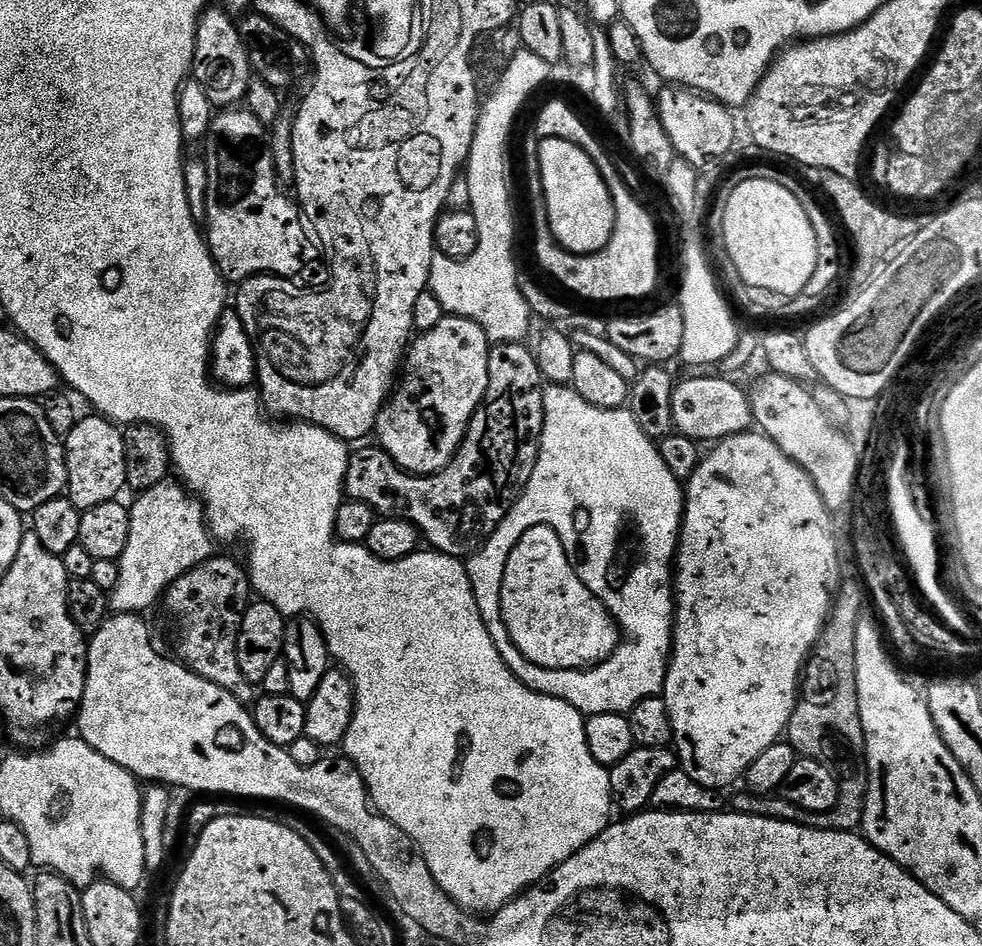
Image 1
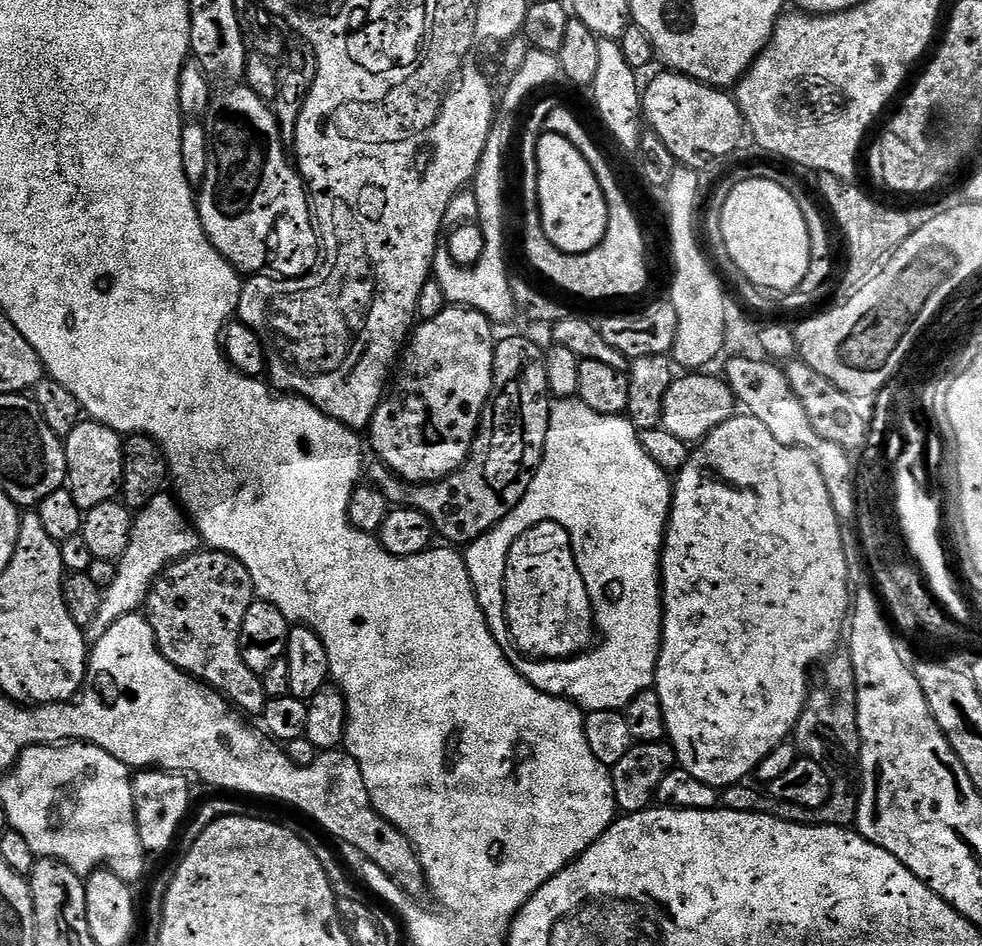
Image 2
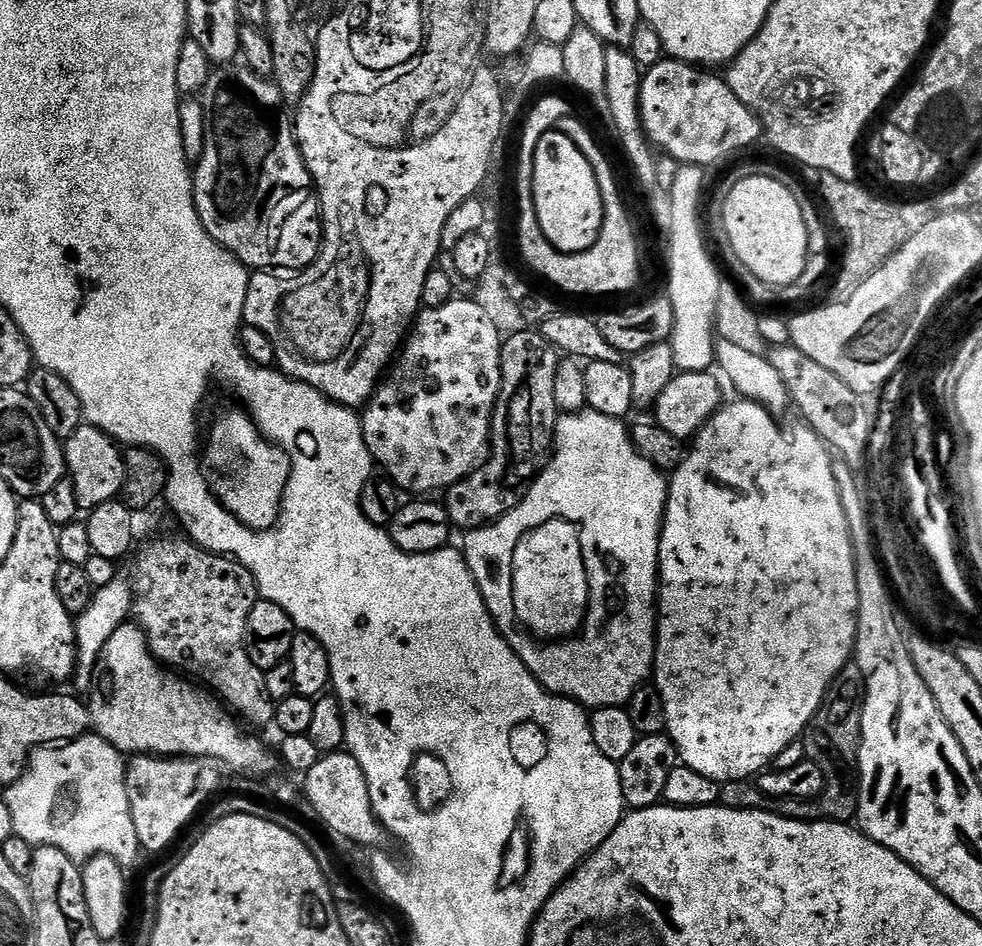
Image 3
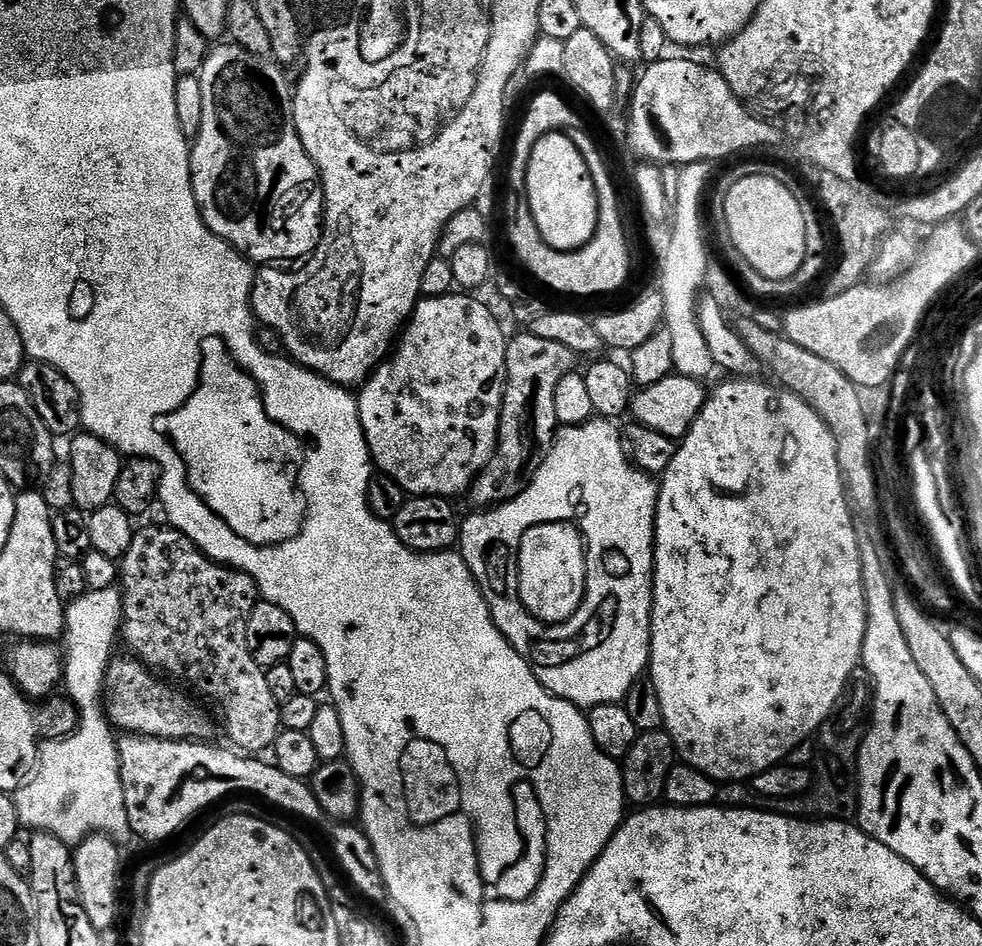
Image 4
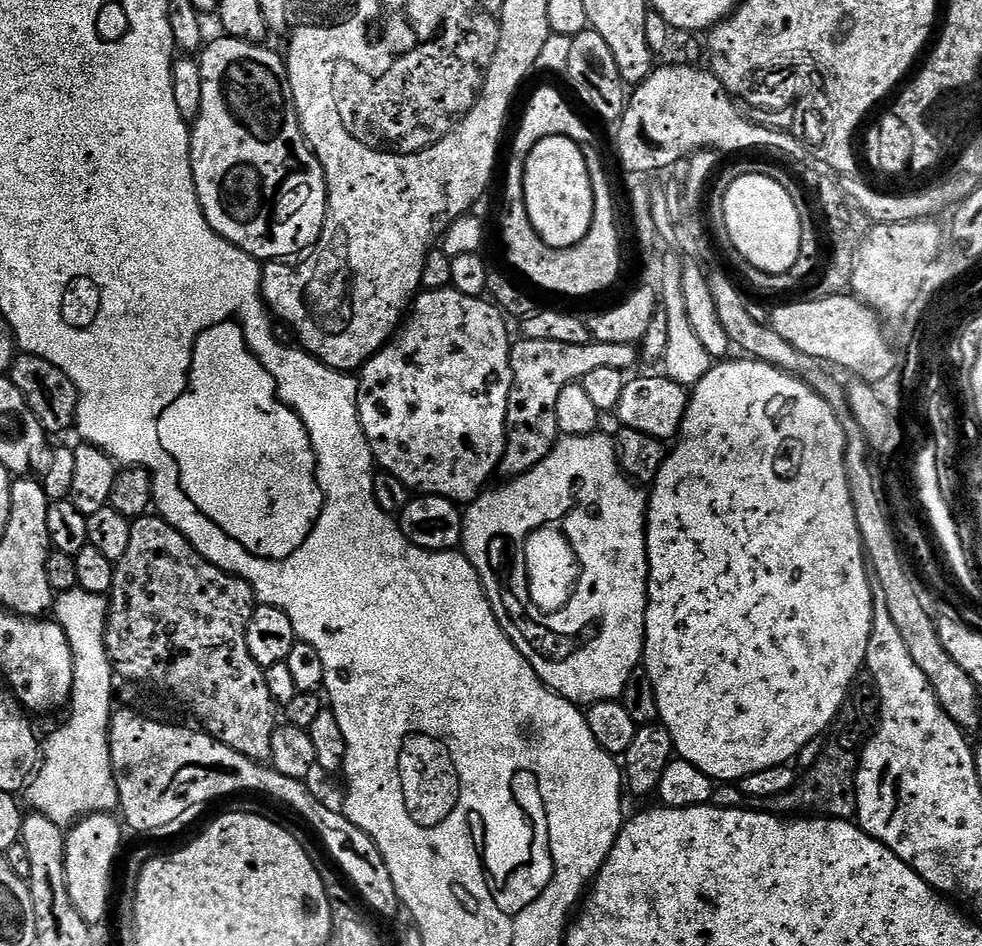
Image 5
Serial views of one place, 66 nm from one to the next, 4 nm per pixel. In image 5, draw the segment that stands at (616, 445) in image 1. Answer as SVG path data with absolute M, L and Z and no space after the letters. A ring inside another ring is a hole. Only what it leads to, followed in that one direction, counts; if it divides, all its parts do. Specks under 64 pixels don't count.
M611 435L600 436L560 436L556 444L550 450L550 454L536 468L531 468L528 472L523 472L520 476L509 479L508 484L501 488L485 490L471 501L463 509L464 529L460 543L465 558L474 566L474 570L480 575L482 586L486 590L486 598L494 610L494 614L502 629L518 646L518 650L534 666L541 684L545 688L550 688L557 692L562 698L572 701L577 706L591 706L599 700L620 700L626 690L626 682L630 682L630 674L641 667L644 659L644 627L646 626L646 606L648 605L648 543L646 534L648 533L648 502L643 492L633 481L624 475L620 469L620 463L616 461L616 446ZM563 516L568 516L568 526L566 533L568 540L572 543L577 562L580 564L580 576L577 579L576 588L573 590L569 602L564 608L556 612L543 612L532 603L530 590L528 589L527 562L524 553L524 543L527 542L530 533L543 528L544 525L551 525L553 522L560 522Z

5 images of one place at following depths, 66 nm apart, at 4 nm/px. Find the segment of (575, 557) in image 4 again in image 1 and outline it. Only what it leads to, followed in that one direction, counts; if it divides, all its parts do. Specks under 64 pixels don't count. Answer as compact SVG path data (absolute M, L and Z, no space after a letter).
M530 527L507 559L502 616L516 650L552 672L584 671L619 651L622 632L608 608L573 568L571 555L552 527Z

